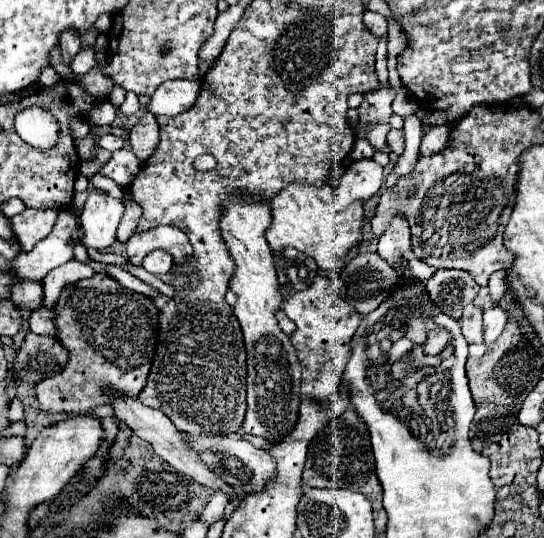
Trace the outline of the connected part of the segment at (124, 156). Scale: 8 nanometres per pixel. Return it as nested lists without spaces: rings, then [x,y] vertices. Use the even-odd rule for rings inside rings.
[[[114,150],[112,158],[102,167],[100,174],[114,180],[118,186],[127,188],[136,174],[140,172],[142,162],[130,150]]]

